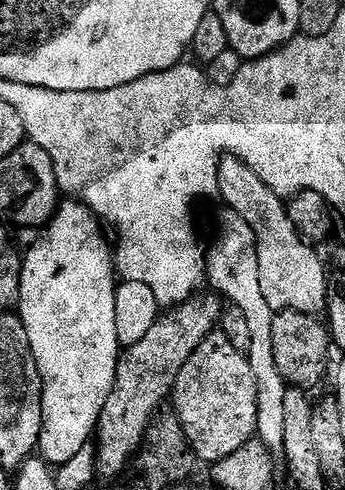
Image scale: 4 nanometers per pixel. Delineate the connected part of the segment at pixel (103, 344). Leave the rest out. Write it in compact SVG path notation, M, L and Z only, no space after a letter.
M65 199L38 232L41 234L37 242L23 253L19 316L41 376L43 423L39 453L53 467L74 459L85 445L90 444L97 420L113 390L117 361L121 358L122 346L115 329L115 299L119 284L115 276L115 253L101 232L101 222L85 204Z

